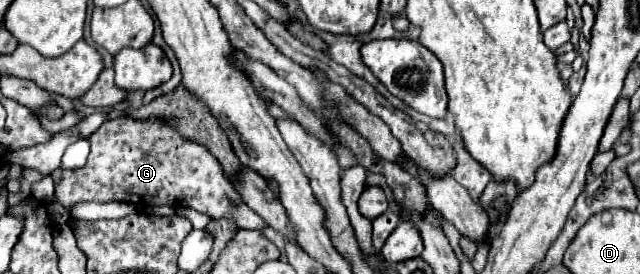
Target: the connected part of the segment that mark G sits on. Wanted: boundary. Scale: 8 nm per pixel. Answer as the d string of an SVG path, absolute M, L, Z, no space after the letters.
M115 118L109 122L103 122L97 132L89 136L91 142L91 154L87 158L87 164L77 170L63 170L63 180L55 188L55 198L69 210L73 204L79 202L129 202L137 210L145 210L149 206L173 206L173 208L193 208L197 212L203 212L211 218L227 218L233 220L239 228L249 230L263 230L267 228L267 222L253 212L241 196L235 192L233 184L225 178L225 172L217 158L209 154L209 150L203 144L191 142L183 136L179 136L171 126L151 120L131 120L131 118Z

